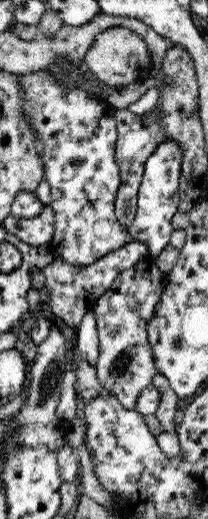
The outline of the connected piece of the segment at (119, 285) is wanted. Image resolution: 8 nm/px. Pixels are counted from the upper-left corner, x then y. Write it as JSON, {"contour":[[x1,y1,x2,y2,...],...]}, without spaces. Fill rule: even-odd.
{"contour":[[146,260,137,262,123,270,91,309,95,314,100,344,96,374,119,403,132,411,140,391,149,387,157,373,146,333,147,323,163,295,163,289,166,289,165,285,166,274,158,265,151,265]]}

